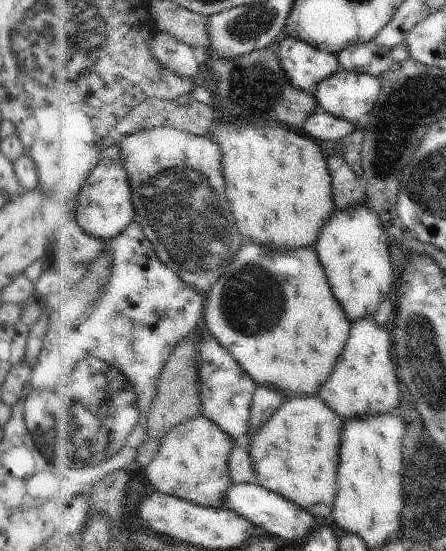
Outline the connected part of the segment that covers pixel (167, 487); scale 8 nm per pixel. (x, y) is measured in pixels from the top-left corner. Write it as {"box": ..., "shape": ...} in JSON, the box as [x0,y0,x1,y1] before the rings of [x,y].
{"box":[145,415,241,508],"shape":[[[205,415],[176,429],[163,441],[158,455],[145,468],[156,489],[192,503],[211,508],[224,508],[234,486],[231,476],[231,455],[241,444],[233,440],[215,421]]]}

